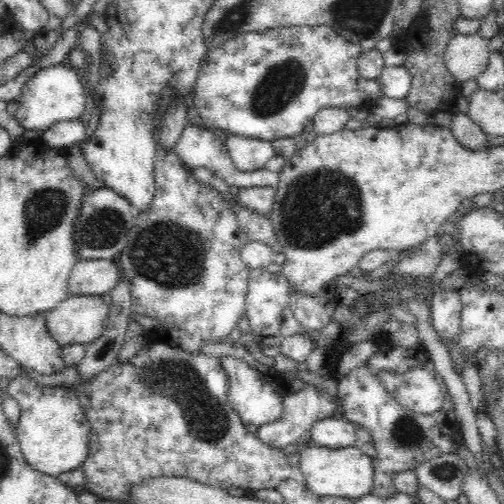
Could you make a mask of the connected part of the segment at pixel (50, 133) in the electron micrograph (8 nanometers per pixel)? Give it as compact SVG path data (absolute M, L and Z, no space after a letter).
M80 118L76 120L62 120L52 124L48 130L44 130L39 140L54 150L63 150L85 140L85 124Z

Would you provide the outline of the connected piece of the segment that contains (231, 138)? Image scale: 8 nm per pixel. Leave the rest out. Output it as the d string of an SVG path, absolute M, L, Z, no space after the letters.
M232 134L223 138L238 170L248 172L275 164L276 154L270 141Z

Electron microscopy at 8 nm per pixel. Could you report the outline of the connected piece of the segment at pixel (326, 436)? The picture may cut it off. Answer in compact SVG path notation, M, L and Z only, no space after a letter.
M319 418L308 430L308 436L318 446L326 448L344 448L355 444L357 436L352 421L346 418Z

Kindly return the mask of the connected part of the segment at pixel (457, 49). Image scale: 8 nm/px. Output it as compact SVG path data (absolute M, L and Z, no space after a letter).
M456 33L446 45L445 65L451 75L462 83L476 79L488 64L489 40L479 33L463 35Z

